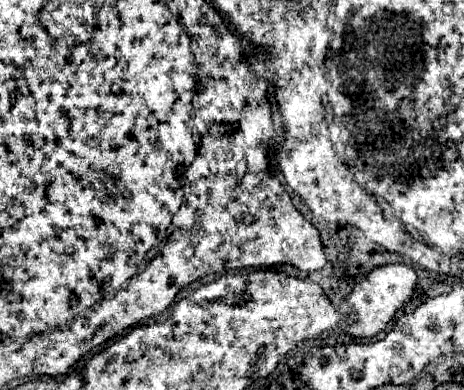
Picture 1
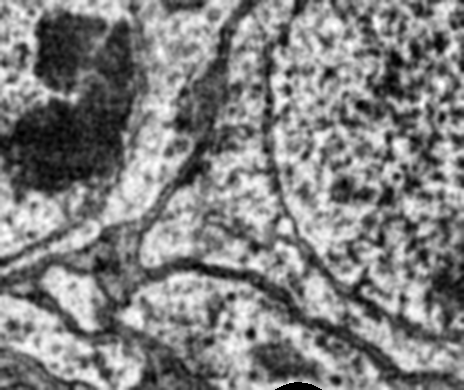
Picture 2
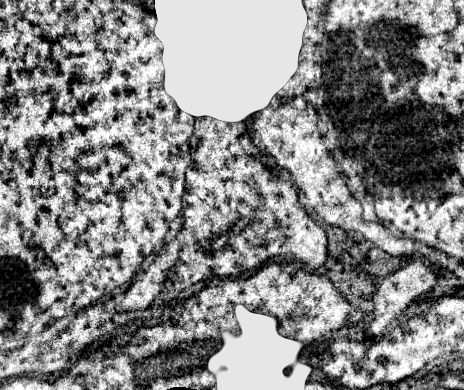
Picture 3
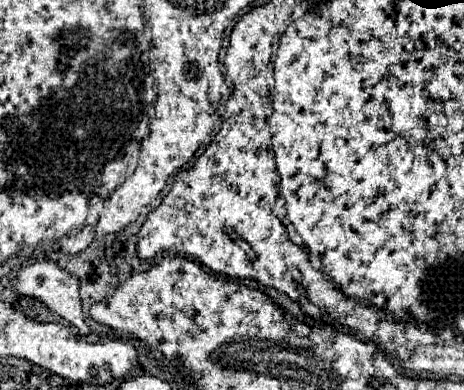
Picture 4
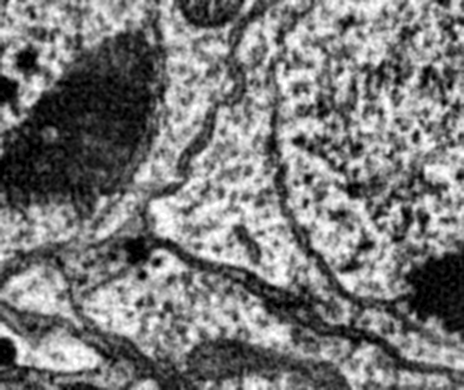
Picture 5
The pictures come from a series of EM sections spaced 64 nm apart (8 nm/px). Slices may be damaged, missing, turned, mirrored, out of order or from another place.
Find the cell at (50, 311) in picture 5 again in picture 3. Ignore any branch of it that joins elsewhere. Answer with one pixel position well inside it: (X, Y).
(394, 293)

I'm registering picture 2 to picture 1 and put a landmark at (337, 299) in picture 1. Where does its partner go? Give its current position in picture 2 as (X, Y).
(126, 299)

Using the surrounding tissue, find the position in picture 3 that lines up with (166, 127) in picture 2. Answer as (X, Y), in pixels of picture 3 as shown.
(297, 127)

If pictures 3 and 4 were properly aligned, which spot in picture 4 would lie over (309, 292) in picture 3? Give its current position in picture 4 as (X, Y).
(154, 292)

